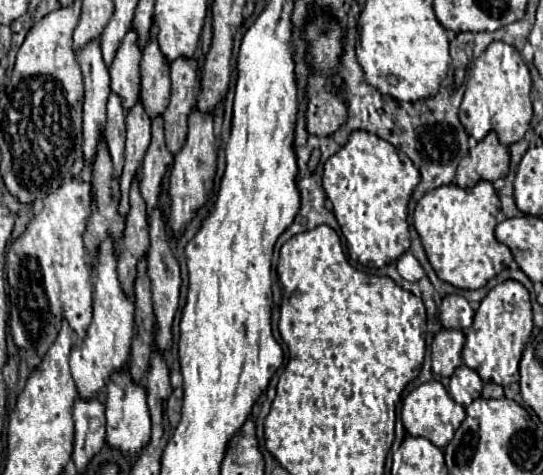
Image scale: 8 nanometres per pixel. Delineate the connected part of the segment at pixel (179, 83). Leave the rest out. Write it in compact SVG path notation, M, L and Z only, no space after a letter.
M177 58L171 64L171 102L163 114L165 140L169 152L175 156L187 138L187 116L195 106L197 96L197 62Z

